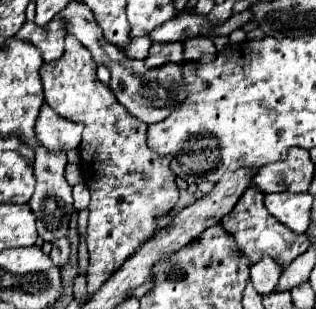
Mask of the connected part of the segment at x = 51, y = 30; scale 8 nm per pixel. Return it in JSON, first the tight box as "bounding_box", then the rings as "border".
{"bounding_box":[16,16,66,62],"border":[[[54,16],[46,26],[26,22],[16,34],[16,38],[28,40],[30,44],[34,44],[40,50],[44,62],[54,62],[56,58],[62,56],[64,36],[66,36],[64,20],[60,20],[58,16]]]}

